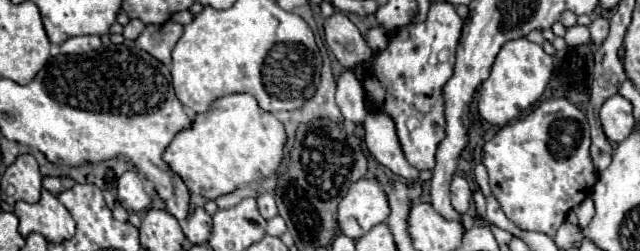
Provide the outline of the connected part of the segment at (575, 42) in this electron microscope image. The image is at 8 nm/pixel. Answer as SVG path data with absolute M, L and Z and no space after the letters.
M573 26L567 30L565 34L565 42L567 46L581 46L581 44L589 44L589 28L587 26Z

